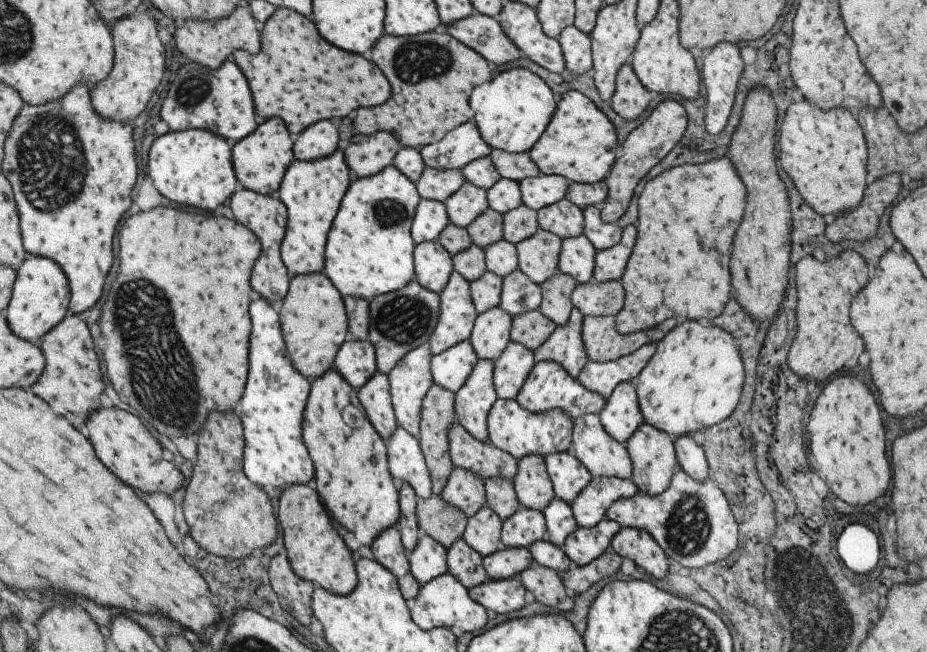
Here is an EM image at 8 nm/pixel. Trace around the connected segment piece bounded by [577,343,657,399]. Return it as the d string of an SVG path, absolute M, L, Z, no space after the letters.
M650 343L613 361L589 360L582 367L577 379L588 390L600 393L607 399L620 383L631 381L642 372L656 349L657 343Z

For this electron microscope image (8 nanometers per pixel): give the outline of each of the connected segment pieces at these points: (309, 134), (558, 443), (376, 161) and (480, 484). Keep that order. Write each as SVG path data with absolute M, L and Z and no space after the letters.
M330 120L306 128L294 142L293 155L298 161L311 161L332 154L339 146L339 130Z
M498 399L490 409L487 429L490 443L519 461L529 454L539 454L544 457L555 452L570 451L573 421L565 410L559 408L535 413L524 408L516 399Z
M378 131L371 135L356 133L343 149L353 178L372 176L393 164L403 144L390 132Z
M454 467L440 496L471 517L487 502L485 481L469 470Z

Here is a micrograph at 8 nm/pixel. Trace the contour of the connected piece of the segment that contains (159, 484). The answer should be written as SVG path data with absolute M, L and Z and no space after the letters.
M102 407L89 416L88 436L94 442L94 450L100 462L114 472L124 484L140 490L142 494L162 493L171 497L187 480L172 461L162 457L162 445L133 413L118 407Z

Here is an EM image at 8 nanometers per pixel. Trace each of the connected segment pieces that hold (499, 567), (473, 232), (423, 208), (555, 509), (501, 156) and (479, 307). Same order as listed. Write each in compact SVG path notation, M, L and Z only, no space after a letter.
M505 547L483 557L483 565L492 580L512 578L534 564L534 558L526 547Z
M488 207L468 226L471 241L483 249L503 238L503 215Z
M421 199L411 224L411 235L415 244L438 239L448 223L449 216L445 203L432 199Z
M554 497L550 504L543 510L547 526L546 538L554 545L562 548L565 540L576 530L577 520L571 503Z
M493 149L491 159L502 177L520 182L525 178L540 175L538 165L527 152L511 153L502 149Z
M488 270L484 274L469 283L471 297L478 314L494 308L501 299L503 278Z

